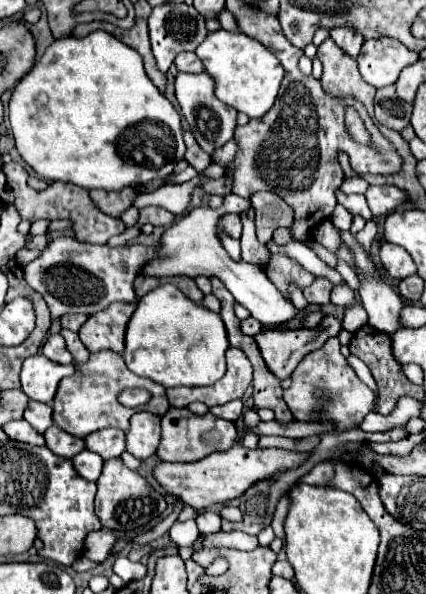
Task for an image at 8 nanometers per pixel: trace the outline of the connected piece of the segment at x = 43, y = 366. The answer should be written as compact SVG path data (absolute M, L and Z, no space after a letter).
M36 354L36 356L30 356L24 360L22 374L20 374L22 390L32 400L52 404L58 382L70 374L74 374L72 364L70 366L54 364L44 354Z

